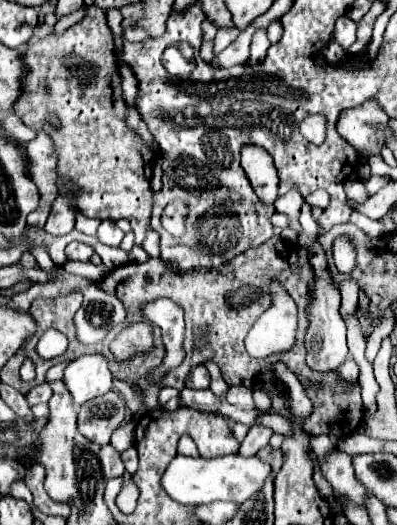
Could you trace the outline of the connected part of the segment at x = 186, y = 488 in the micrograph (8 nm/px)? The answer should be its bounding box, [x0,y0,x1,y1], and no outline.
[160,453,270,505]

